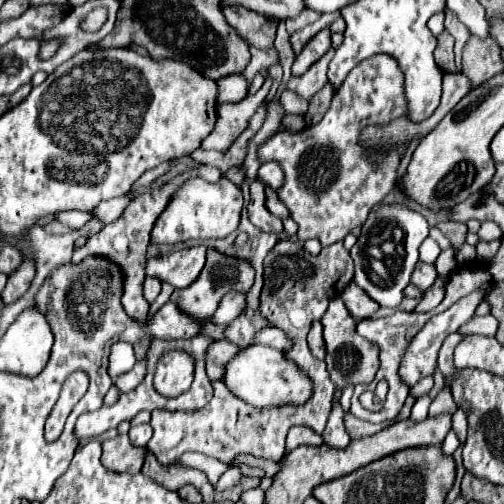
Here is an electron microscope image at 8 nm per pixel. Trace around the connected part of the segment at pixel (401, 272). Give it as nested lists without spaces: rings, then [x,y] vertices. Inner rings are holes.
[[[400,202],[382,204],[370,212],[366,224],[362,224],[362,234],[354,248],[350,250],[354,260],[354,282],[380,306],[396,308],[404,300],[404,288],[410,284],[410,276],[418,262],[418,248],[428,236],[428,224],[422,214],[410,210]],[[374,230],[380,230],[374,238]],[[376,274],[378,280],[372,280]]]

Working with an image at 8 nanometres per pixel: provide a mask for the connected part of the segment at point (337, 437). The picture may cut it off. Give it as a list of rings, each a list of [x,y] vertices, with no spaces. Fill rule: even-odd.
[[[336,388],[336,392],[334,392],[334,410],[330,412],[330,420],[328,420],[328,424],[322,432],[324,444],[334,446],[334,448],[346,448],[350,444],[350,436],[346,434],[342,416],[344,416],[344,410],[340,406],[340,390]]]

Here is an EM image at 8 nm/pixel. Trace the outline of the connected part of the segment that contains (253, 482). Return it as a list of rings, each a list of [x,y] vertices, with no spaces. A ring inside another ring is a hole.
[[[150,452],[146,454],[144,458],[144,466],[142,466],[142,474],[150,476],[152,480],[156,480],[158,484],[162,484],[164,488],[170,488],[170,490],[178,490],[180,486],[184,484],[192,484],[194,488],[198,488],[198,492],[202,494],[204,502],[218,502],[218,500],[232,500],[232,502],[238,502],[240,500],[240,494],[244,490],[250,490],[250,488],[256,488],[260,484],[260,480],[256,478],[248,478],[244,476],[240,486],[234,486],[234,488],[228,488],[224,492],[218,492],[206,478],[204,472],[200,470],[190,470],[190,468],[182,468],[182,466],[162,466]]]

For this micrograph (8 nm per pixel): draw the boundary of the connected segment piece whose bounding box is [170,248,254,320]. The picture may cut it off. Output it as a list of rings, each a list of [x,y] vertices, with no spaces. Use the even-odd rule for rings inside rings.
[[[210,248],[206,252],[206,264],[204,264],[198,280],[194,280],[184,290],[174,290],[170,300],[174,304],[178,304],[180,310],[186,310],[186,314],[190,314],[192,318],[210,320],[226,292],[230,292],[230,290],[248,292],[252,288],[252,284],[254,284],[254,266],[250,264],[250,260],[240,260],[240,258],[234,258],[234,256],[226,256],[226,254],[220,254],[218,250]]]

